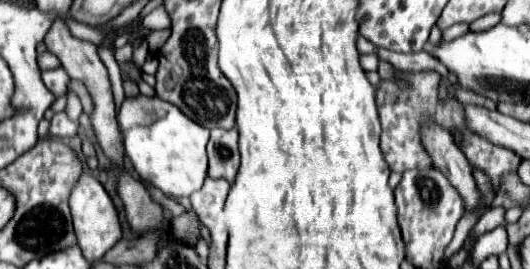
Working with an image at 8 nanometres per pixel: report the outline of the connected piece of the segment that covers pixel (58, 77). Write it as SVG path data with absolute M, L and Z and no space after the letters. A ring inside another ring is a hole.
M55 68L55 70L45 70L41 74L45 86L55 94L55 96L63 96L65 94L65 86L69 84L69 76L65 74L63 68Z

